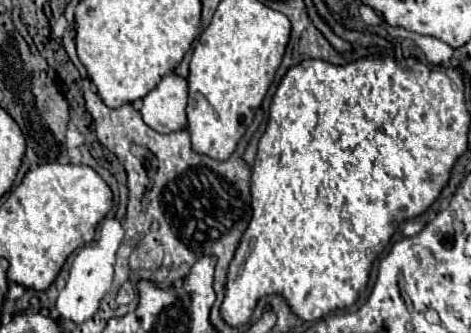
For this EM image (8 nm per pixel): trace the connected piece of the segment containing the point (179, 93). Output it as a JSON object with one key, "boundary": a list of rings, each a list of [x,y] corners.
{"boundary":[[[176,73],[166,75],[156,89],[144,97],[140,115],[144,123],[158,133],[172,133],[186,127],[186,79]]]}

